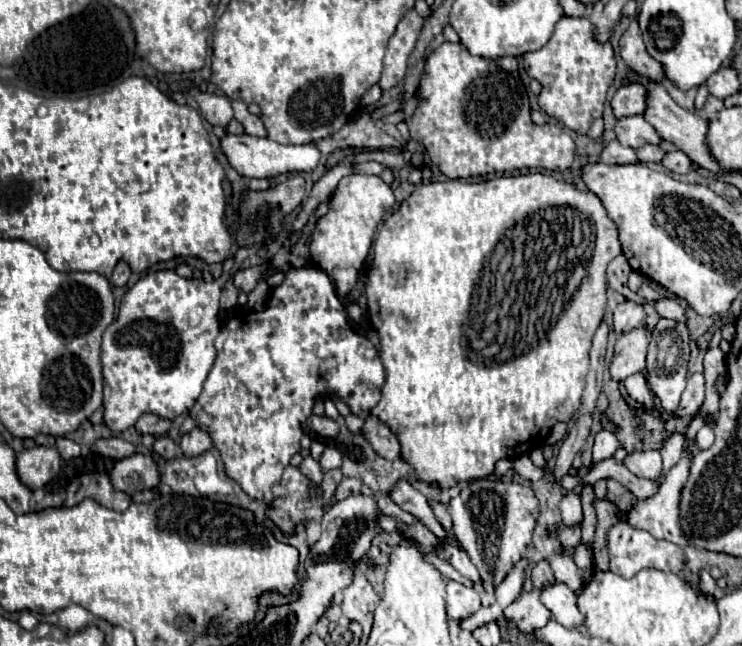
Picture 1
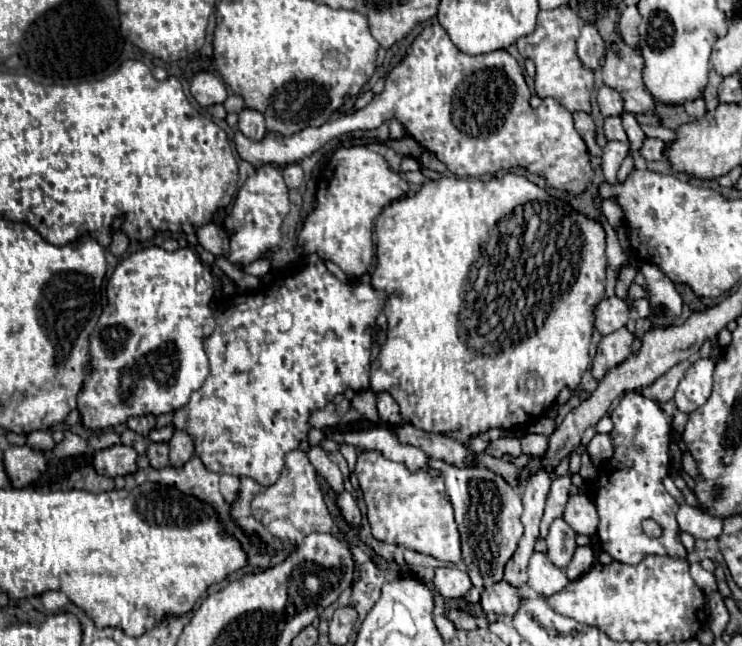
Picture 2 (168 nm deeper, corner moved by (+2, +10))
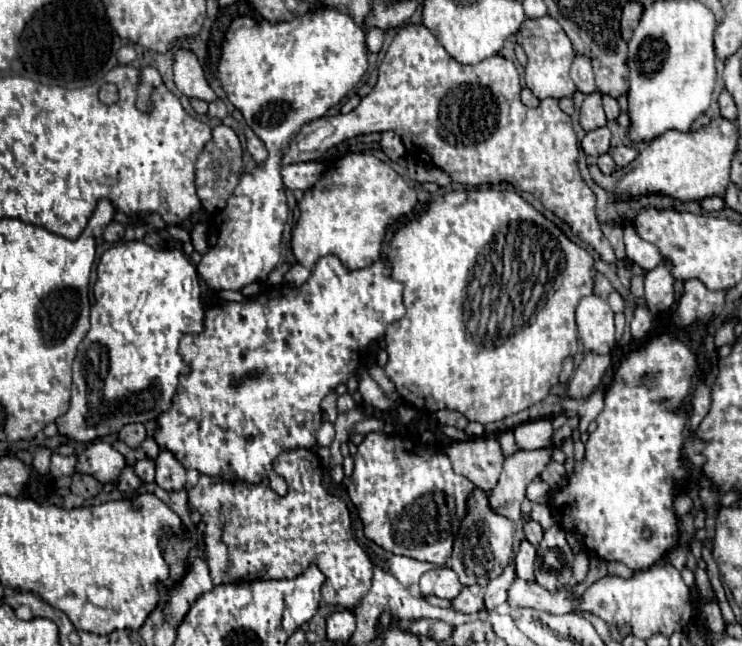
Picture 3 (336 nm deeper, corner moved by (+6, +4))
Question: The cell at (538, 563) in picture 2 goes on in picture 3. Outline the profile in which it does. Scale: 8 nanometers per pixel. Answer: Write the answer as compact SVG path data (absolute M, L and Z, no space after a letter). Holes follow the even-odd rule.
M522 541L518 547L518 553L514 557L516 565L516 575L526 581L534 581L534 559L536 559L536 549L528 541Z

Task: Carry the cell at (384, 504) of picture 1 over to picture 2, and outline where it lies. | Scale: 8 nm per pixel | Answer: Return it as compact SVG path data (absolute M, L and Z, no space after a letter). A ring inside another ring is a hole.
M378 451L360 453L354 471L368 505L372 535L378 541L398 543L444 562L457 564L462 559L460 533L454 523L452 505L444 493L440 471L430 469L428 473L410 473L402 463L388 461Z

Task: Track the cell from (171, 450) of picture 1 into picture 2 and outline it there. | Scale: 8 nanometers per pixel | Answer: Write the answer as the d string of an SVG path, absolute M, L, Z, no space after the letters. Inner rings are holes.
M150 443L148 445L148 459L150 465L154 465L156 469L162 469L168 465L170 457L168 457L168 443Z

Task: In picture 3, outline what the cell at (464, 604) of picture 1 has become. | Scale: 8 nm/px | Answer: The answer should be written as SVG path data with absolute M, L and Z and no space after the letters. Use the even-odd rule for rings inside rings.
M436 567L432 571L426 571L420 577L420 589L424 595L436 595L442 599L454 599L462 585L458 581L458 575L448 567Z

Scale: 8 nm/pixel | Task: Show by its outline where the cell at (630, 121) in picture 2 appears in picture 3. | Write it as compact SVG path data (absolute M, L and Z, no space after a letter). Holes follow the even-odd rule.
M602 95L602 105L604 105L604 111L606 111L608 121L614 121L618 117L618 113L620 113L618 101L614 97L610 97L610 95Z

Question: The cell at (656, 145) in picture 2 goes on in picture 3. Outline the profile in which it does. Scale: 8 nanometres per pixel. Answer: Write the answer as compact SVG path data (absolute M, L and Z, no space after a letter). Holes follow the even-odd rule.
M624 145L624 147L610 147L608 153L612 155L612 159L616 161L618 167L626 167L630 161L636 159L638 149L636 149L636 147L626 147L626 145Z

